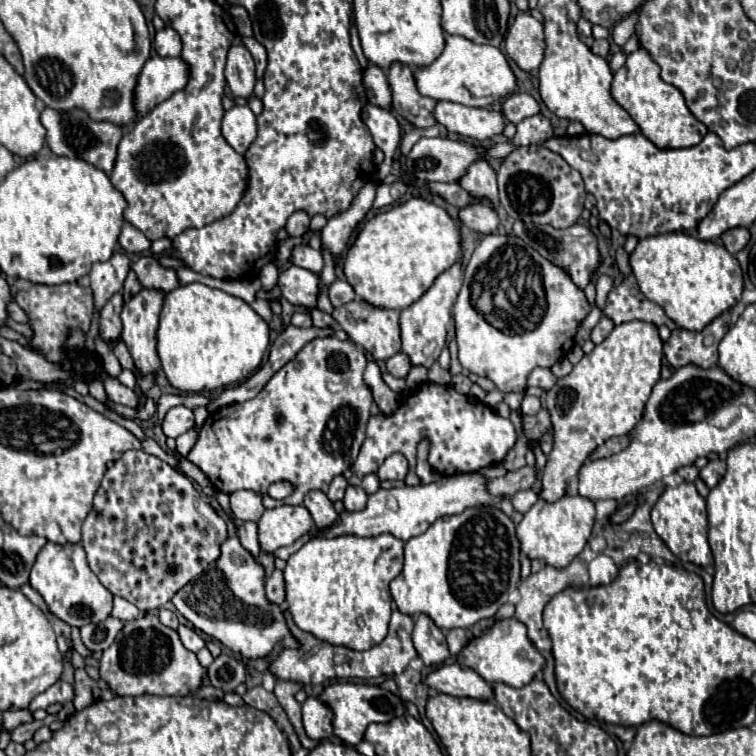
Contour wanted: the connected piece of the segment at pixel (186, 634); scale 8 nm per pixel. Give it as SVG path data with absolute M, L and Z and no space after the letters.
M179 625L177 633L179 633L179 637L181 637L183 647L185 647L185 649L189 649L189 651L195 651L195 653L197 653L199 649L203 649L203 647L205 647L205 641L201 639L201 635L199 635L199 633L195 633L191 627Z

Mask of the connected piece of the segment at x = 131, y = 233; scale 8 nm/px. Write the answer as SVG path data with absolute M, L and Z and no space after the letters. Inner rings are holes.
M125 223L123 231L119 235L119 245L127 253L143 253L143 251L149 249L151 241L147 241L145 235L139 229L135 229L131 223Z

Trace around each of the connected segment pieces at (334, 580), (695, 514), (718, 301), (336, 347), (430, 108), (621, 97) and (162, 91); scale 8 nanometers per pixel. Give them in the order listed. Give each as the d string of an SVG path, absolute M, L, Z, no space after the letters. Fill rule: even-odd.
M339 535L339 537L317 537L305 543L297 553L287 559L285 575L285 601L295 625L317 639L341 645L353 651L367 651L373 645L381 643L387 635L387 625L391 617L391 595L389 583L403 569L403 541L391 535L377 537L357 537L357 535Z
M679 483L675 487L667 487L651 511L651 521L655 533L681 561L691 561L701 567L713 565L713 555L707 543L707 505L693 483Z
M685 233L645 237L631 253L631 269L641 293L661 305L667 317L687 331L703 331L715 317L731 311L741 301L741 265L721 243L705 243Z
M331 337L331 339L315 339L307 343L297 353L295 361L279 369L255 399L227 405L213 411L203 423L199 431L199 439L195 447L189 451L187 459L195 463L213 483L213 487L221 493L233 493L239 489L251 489L251 491L263 493L263 505L267 509L273 509L279 505L301 505L303 497L313 489L327 493L333 477L347 471L353 459L357 459L357 453L365 439L365 427L373 405L371 391L363 383L365 365L367 365L367 357L363 349L359 349L349 339L341 341ZM343 379L347 379L347 385L343 391L331 393L327 389L327 381L339 383ZM275 481L295 481L295 491L283 501L271 499L267 495L267 489Z
M391 65L387 71L387 81L393 91L393 109L401 117L405 117L415 127L433 127L437 121L433 117L437 101L431 97L423 97L417 91L417 81L413 69L409 65Z
M637 49L627 57L627 63L615 71L611 95L635 119L641 133L661 149L683 149L699 145L707 127L689 111L683 93L661 79L661 67L645 49Z
M151 57L137 81L135 109L139 119L155 105L181 91L189 83L189 65L181 57Z

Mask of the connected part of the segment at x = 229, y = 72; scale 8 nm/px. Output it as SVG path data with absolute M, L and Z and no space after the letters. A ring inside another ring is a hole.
M233 45L229 49L225 79L235 97L251 97L255 87L255 61L245 45Z

